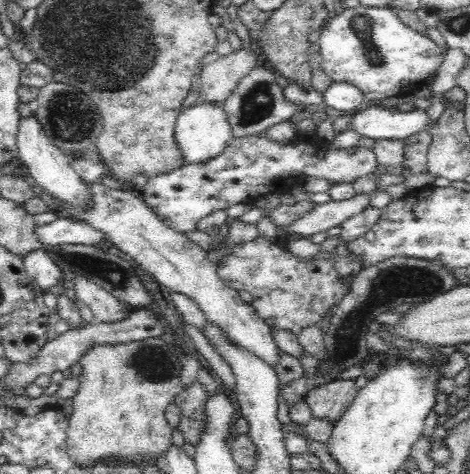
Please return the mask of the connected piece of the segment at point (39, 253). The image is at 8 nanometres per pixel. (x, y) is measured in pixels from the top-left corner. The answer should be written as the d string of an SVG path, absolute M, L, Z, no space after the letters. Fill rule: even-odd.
M41 248L28 253L28 256L22 258L22 262L30 280L33 280L43 293L52 292L52 288L63 286L64 272Z

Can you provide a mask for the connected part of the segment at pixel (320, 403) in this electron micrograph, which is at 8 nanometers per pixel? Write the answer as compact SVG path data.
M336 379L334 382L328 382L324 386L310 390L305 399L312 418L330 422L334 427L356 396L358 388L354 382L353 379Z

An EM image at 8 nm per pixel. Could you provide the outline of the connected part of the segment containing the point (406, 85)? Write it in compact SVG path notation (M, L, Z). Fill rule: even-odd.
M356 6L344 9L337 13L332 22L325 24L324 32L318 33L315 39L316 49L321 54L322 70L334 83L348 83L358 87L364 93L367 102L413 93L428 82L430 76L437 76L440 64L449 52L449 49L440 48L429 35L420 34L420 31L406 26L406 23L400 21L400 17L388 6L382 8Z

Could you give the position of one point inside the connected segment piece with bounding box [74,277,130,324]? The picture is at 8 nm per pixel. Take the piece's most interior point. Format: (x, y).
(105, 307)

